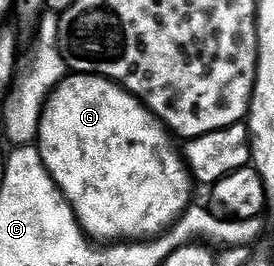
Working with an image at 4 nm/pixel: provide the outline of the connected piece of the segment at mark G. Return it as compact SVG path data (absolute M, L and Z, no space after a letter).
M70 73L67 74L63 83L52 92L50 100L42 111L36 146L38 152L42 155L44 165L50 170L50 175L54 178L55 185L61 189L62 196L73 207L79 222L83 225L83 230L87 234L93 235L94 233L104 239L112 239L118 236L138 239L161 234L186 211L187 207L191 206L190 183L192 184L192 176L187 168L185 158L180 154L179 148L178 151L174 148L173 142L175 143L175 140L172 138L171 132L167 131L158 118L144 106L142 101L131 95L129 91L125 91L123 87L119 87L117 83L113 83L110 79L102 78L101 75Z

